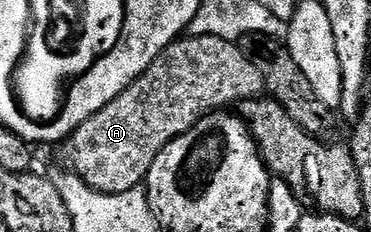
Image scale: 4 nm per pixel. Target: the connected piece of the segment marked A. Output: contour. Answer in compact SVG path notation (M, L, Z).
M192 36L174 40L172 44L166 48L160 56L155 59L148 68L141 73L132 84L122 92L120 96L111 104L106 104L101 110L97 110L97 114L90 116L76 132L72 132L62 145L63 156L67 159L66 167L70 171L80 176L90 188L98 192L108 192L109 194L121 194L125 190L133 190L140 187L146 181L149 170L153 166L153 162L157 158L157 154L161 154L161 150L169 142L173 142L173 138L177 138L181 134L185 134L185 130L189 130L194 124L207 116L211 112L217 112L226 109L228 106L238 105L241 100L252 100L254 96L264 95L263 75L261 70L257 70L257 66L253 66L253 62L249 62L249 58L245 58L245 54L239 48L238 43L234 40L222 40L221 38L213 38L212 36Z

